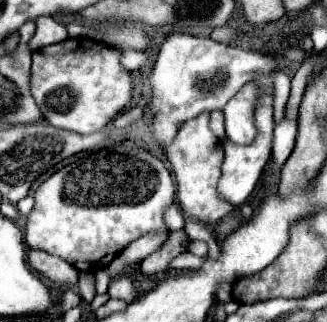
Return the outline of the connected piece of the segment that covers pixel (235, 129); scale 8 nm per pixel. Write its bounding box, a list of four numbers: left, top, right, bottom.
[225,83,257,145]

